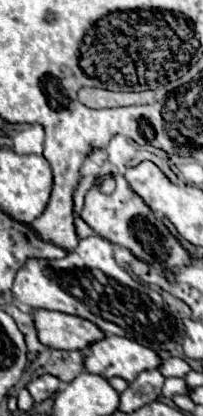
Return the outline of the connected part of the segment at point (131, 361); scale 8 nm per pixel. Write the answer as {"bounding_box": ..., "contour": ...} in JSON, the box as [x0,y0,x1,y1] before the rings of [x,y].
{"bounding_box":[84,335,162,383],"contour":[[[108,335],[106,339],[90,345],[90,355],[86,357],[84,365],[86,371],[96,373],[104,379],[122,377],[132,383],[140,371],[160,369],[162,359],[156,351],[132,339]]]}

